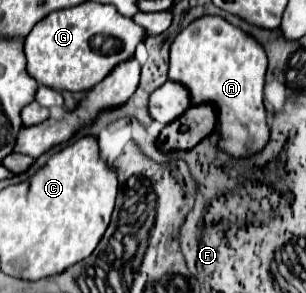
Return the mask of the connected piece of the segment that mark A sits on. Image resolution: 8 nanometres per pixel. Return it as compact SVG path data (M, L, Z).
M201 17L193 21L187 29L183 29L173 45L171 45L171 63L169 63L169 81L183 83L189 89L189 97L193 105L211 103L217 109L217 129L221 139L217 141L219 151L243 159L249 153L259 153L269 141L269 125L267 125L267 111L263 105L263 83L267 71L267 57L261 45L245 35L239 27L233 27L223 17Z

